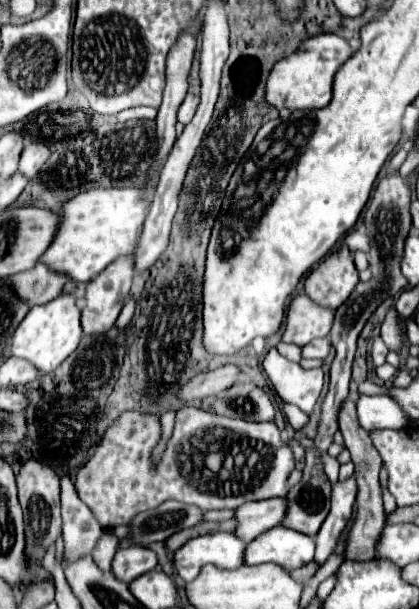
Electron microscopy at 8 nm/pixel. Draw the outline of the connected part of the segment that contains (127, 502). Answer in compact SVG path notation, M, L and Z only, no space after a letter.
M184 406L176 412L174 434L168 442L168 448L158 464L152 468L148 464L148 452L160 440L160 422L156 416L140 414L140 412L124 412L106 432L102 444L96 446L94 456L88 460L84 468L76 474L76 492L80 500L92 510L92 514L104 524L104 528L128 526L134 516L140 512L158 508L166 500L178 500L184 504L196 504L204 510L216 508L238 508L252 500L264 500L272 496L288 494L288 476L296 468L294 454L290 446L280 438L280 430L274 422L248 422L234 420L226 416L218 416L214 412L206 412L202 408Z

